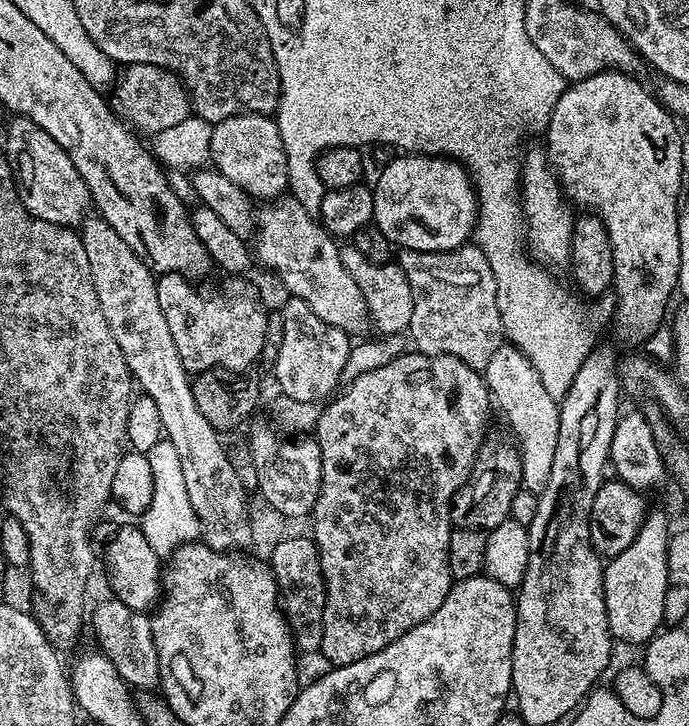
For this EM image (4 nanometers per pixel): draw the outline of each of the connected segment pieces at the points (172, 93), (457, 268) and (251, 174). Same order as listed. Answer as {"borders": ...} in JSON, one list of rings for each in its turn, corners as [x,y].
{"borders":[[[[152,63],[129,64],[121,72],[123,72],[122,76],[119,75],[114,84],[116,90],[112,102],[115,111],[137,131],[146,132],[149,136],[155,136],[162,130],[166,130],[166,128],[179,129],[182,121],[192,114],[188,90],[176,73],[166,70],[164,67],[154,66]]],[[[469,242],[449,252],[419,252],[403,249],[398,263],[410,282],[414,298],[414,314],[410,314],[411,343],[415,351],[428,356],[453,356],[466,366],[482,370],[494,350],[505,343],[502,318],[498,314],[498,290],[494,270],[486,262],[486,254]]],[[[243,112],[222,118],[222,122],[211,125],[208,147],[211,152],[210,160],[216,171],[226,174],[226,178],[230,178],[234,186],[238,186],[249,196],[267,202],[288,192],[286,150],[272,116]]]]}

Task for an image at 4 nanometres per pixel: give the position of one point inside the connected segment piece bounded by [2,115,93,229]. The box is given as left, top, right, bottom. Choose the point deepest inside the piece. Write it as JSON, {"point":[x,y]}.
{"point":[50,188]}

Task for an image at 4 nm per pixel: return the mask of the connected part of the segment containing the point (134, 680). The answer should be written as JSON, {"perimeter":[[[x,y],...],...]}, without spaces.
{"perimeter":[[[107,598],[96,609],[90,612],[90,628],[96,635],[95,644],[106,659],[118,670],[129,689],[151,692],[160,687],[160,667],[158,666],[158,650],[154,646],[152,621],[145,613],[130,610],[121,600]]]}

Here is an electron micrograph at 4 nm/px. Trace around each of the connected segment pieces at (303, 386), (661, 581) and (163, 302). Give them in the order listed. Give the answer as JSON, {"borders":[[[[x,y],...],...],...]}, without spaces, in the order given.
{"borders":[[[[292,298],[287,302],[282,308],[285,326],[282,346],[274,349],[276,384],[289,400],[307,404],[327,401],[336,390],[336,383],[341,383],[353,341],[349,333],[322,322],[305,300]]],[[[649,511],[645,515],[634,542],[630,542],[630,546],[626,546],[622,554],[611,557],[604,564],[606,622],[613,641],[640,646],[644,636],[648,636],[659,620],[670,585],[668,578],[669,539],[670,527],[668,528],[667,514]]],[[[177,272],[163,273],[156,281],[156,289],[158,290],[158,304],[162,306],[162,314],[166,314],[166,326],[170,326],[170,334],[174,337],[174,346],[178,346],[178,358],[182,358],[182,366],[189,374],[199,374],[210,370],[211,368],[228,368],[232,372],[244,372],[263,352],[266,352],[266,326],[268,312],[266,308],[260,305],[260,296],[256,293],[256,288],[252,284],[247,284],[244,278],[224,278],[220,288],[216,288],[213,292],[199,292],[195,288],[193,281],[187,276],[178,274]]]]}

